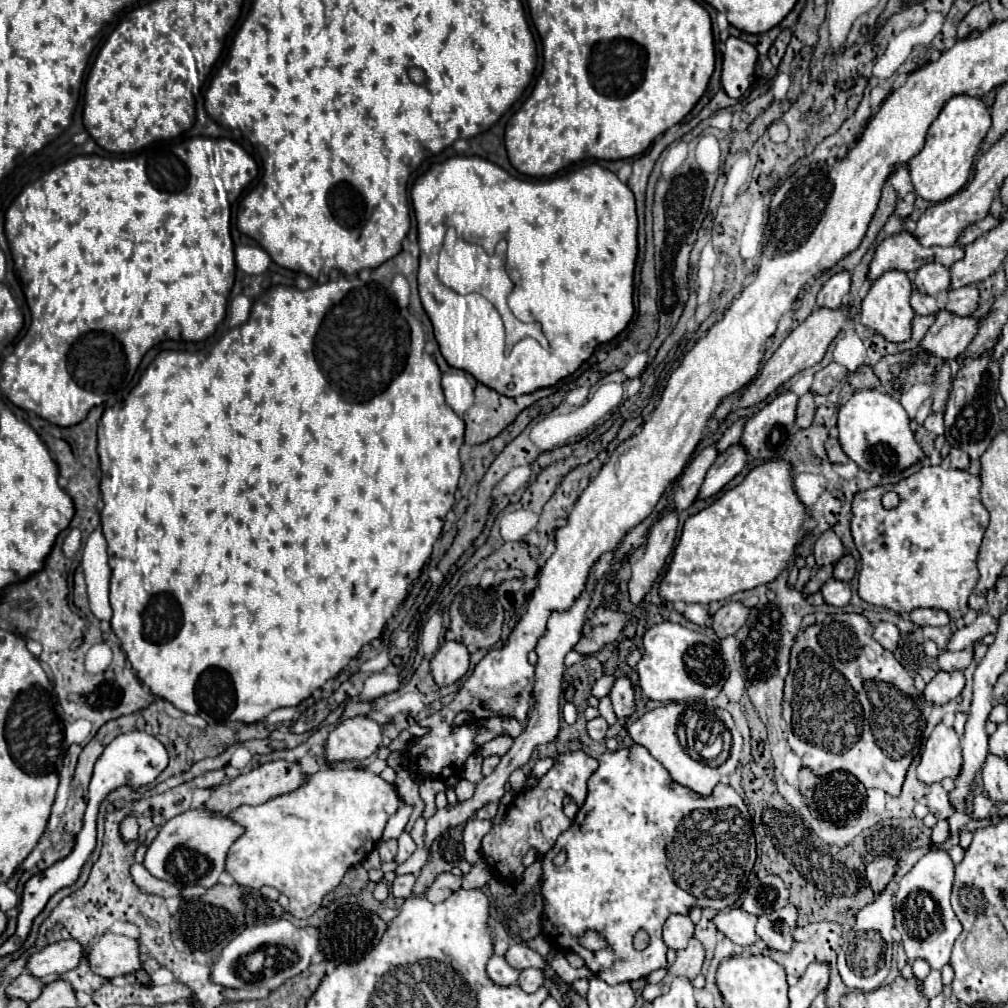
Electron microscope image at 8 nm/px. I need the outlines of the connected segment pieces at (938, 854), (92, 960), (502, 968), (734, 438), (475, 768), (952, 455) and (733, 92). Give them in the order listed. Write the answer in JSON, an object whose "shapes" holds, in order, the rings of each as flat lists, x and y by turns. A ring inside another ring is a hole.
{"shapes":[[[933,848,923,858,919,858,917,864,899,880,899,890,895,894,895,926,901,932,901,944,905,948,905,954,909,956,909,960,923,958,935,970,941,970,945,964,949,964,951,948,961,934,961,922,957,920,949,904,951,884,953,884,953,860,947,850],[921,896,931,896,937,902,937,914,925,912,923,902,919,902],[929,920,935,924,935,930,927,928]],[[105,932,97,938,87,950,89,968,111,980,119,974,131,974,141,968,137,942,127,936,117,936,113,932]],[[491,956,487,962,487,976,497,986,511,986,517,982,519,970,511,968,503,956]],[[742,418,727,429,716,445,719,454,724,452,729,446,735,445,740,441,746,421,746,419]],[[475,752,467,762,465,762,465,768,461,770,461,776,473,784,477,784,483,774,481,774,481,762,483,762,483,756,479,752]],[[951,448,951,452,949,452,949,464,953,468,967,470,969,468,969,456,965,452,961,452,959,448]],[[729,36,725,42,723,52,723,68,721,68,721,86,731,98,741,98,749,84,751,76,755,72,757,64,757,50,735,36]]]}

